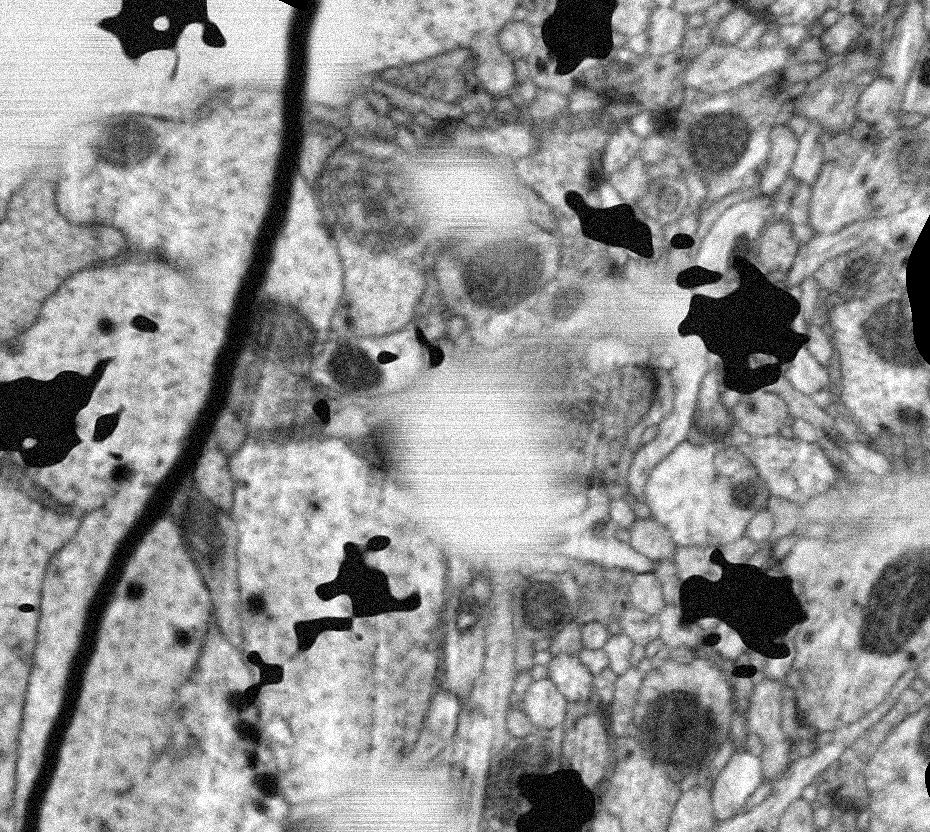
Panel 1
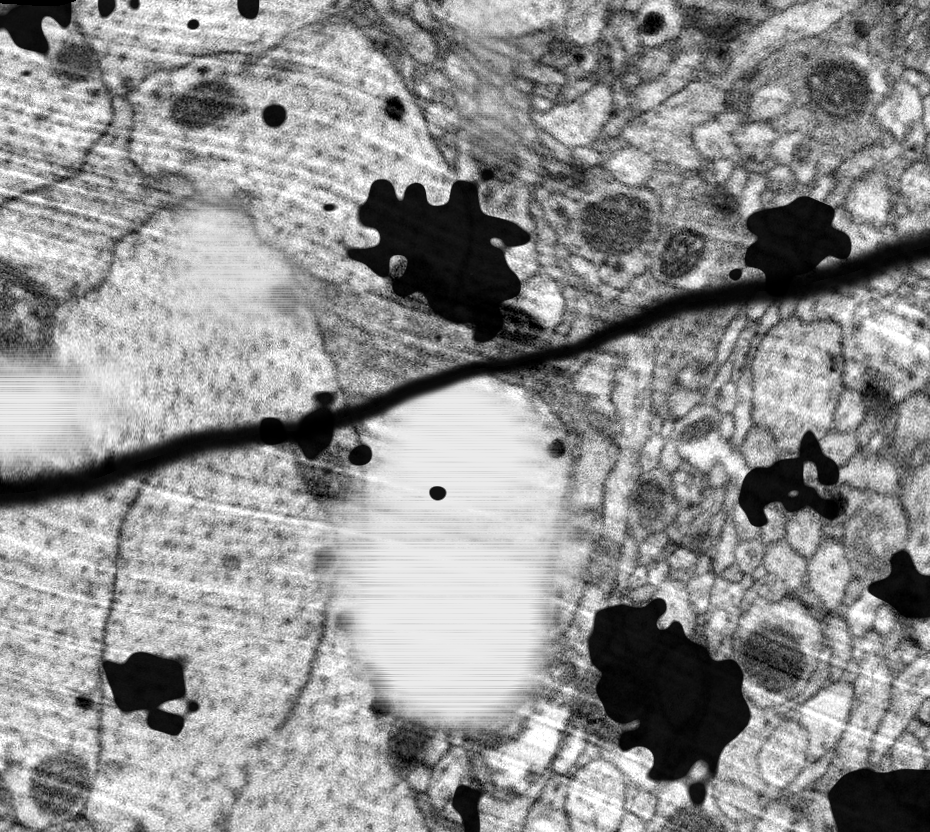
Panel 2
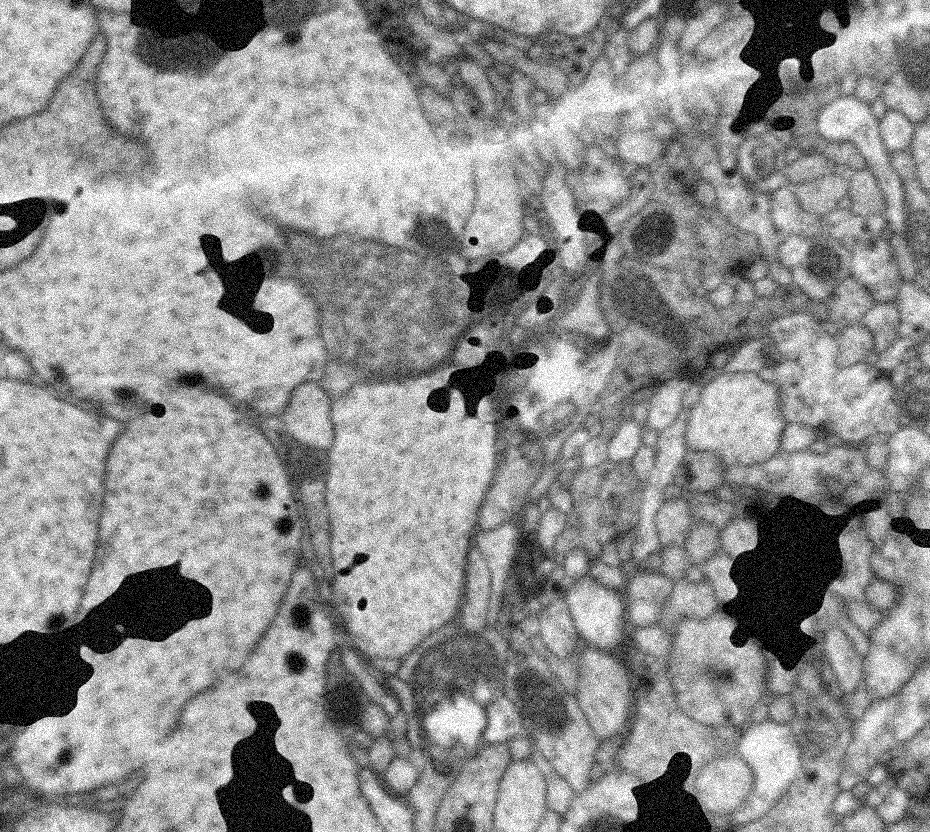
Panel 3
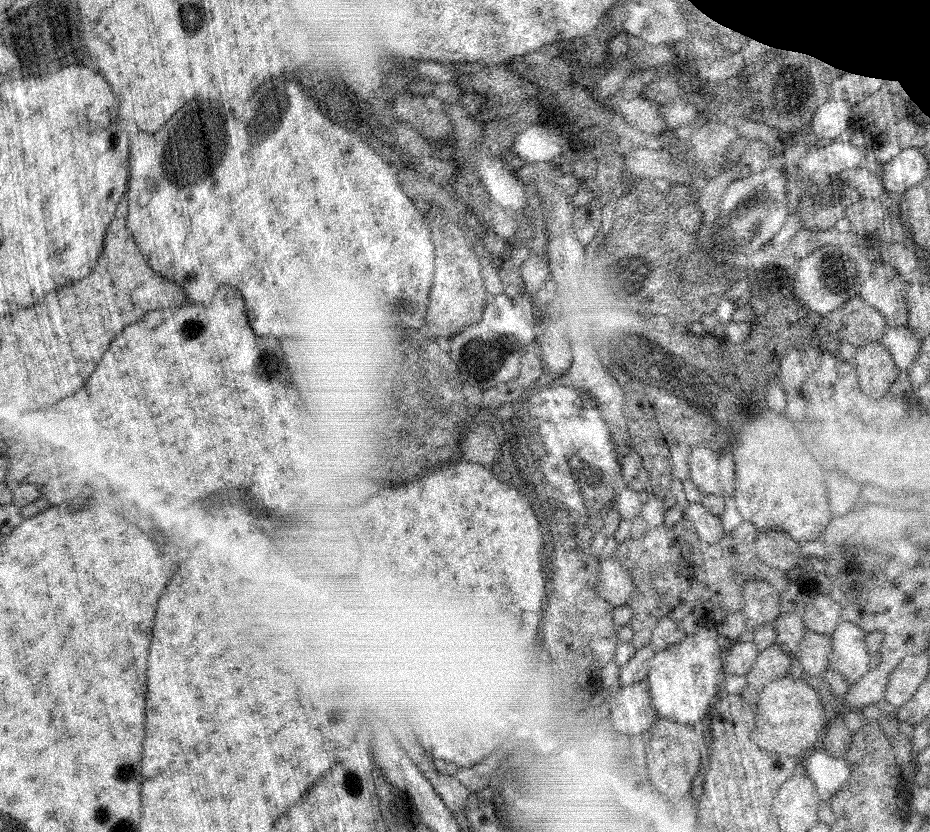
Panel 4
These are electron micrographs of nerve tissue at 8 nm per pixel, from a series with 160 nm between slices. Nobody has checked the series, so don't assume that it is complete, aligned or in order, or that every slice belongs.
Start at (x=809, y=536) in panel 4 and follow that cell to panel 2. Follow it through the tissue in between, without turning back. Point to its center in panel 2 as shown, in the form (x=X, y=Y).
(x=797, y=380)

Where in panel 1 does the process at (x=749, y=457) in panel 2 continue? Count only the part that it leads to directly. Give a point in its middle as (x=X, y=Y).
(x=651, y=539)

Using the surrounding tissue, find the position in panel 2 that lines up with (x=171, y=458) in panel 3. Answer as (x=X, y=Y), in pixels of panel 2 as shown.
(x=192, y=524)

